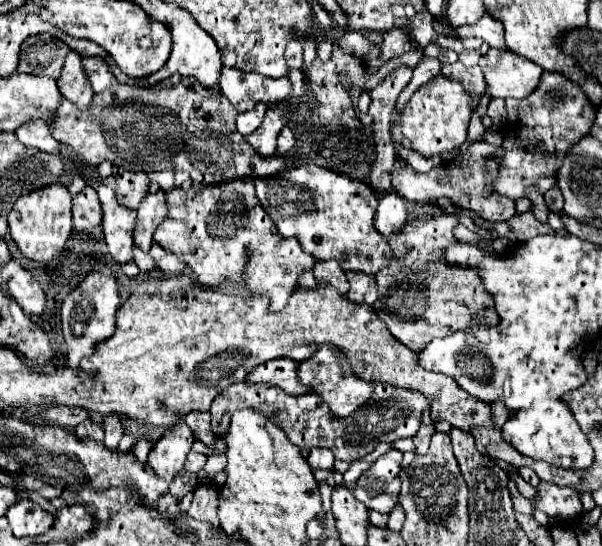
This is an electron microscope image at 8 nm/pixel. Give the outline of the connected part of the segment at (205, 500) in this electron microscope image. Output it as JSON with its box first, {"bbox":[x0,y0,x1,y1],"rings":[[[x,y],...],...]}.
{"bbox":[189,476,221,528],"rings":[[[207,476],[201,486],[195,490],[195,498],[189,508],[189,516],[201,522],[213,524],[213,528],[219,528],[219,518],[217,518],[217,494],[221,490],[221,484],[213,482],[213,476]]]}

